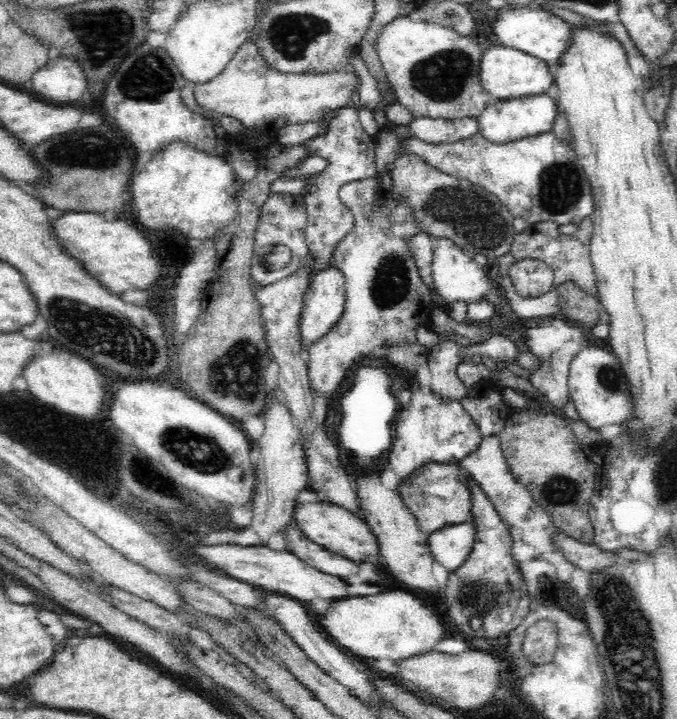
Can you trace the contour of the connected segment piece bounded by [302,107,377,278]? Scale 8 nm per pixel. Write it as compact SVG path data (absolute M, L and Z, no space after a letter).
M342 107L335 110L325 122L325 131L307 142L308 156L319 156L327 160L326 168L313 175L308 192L303 195L307 210L306 244L313 258L311 278L320 270L331 264L333 252L338 242L353 230L354 215L341 201L340 186L348 182L358 182L376 174L375 150L376 141L360 124L359 114L355 107Z

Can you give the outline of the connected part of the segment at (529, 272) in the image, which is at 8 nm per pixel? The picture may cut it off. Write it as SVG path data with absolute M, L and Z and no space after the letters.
M527 258L510 266L509 276L519 295L536 298L553 285L554 271L545 262Z

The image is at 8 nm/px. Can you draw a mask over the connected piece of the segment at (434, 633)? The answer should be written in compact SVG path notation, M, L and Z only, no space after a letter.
M404 590L384 591L376 595L346 597L335 603L324 614L314 614L319 630L337 646L345 647L354 655L368 661L390 660L404 661L410 657L421 656L434 651L438 640L446 636L446 624L438 616L434 602L426 602L420 594Z

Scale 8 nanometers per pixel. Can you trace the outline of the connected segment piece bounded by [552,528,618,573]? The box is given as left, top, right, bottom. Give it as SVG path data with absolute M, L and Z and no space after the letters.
M556 528L552 544L558 546L558 550L564 553L564 557L572 565L580 567L588 573L610 566L610 562L614 562L614 558L618 558L616 552L602 550L600 546L593 543L580 542L578 539L568 536L564 530L559 530L559 528Z

